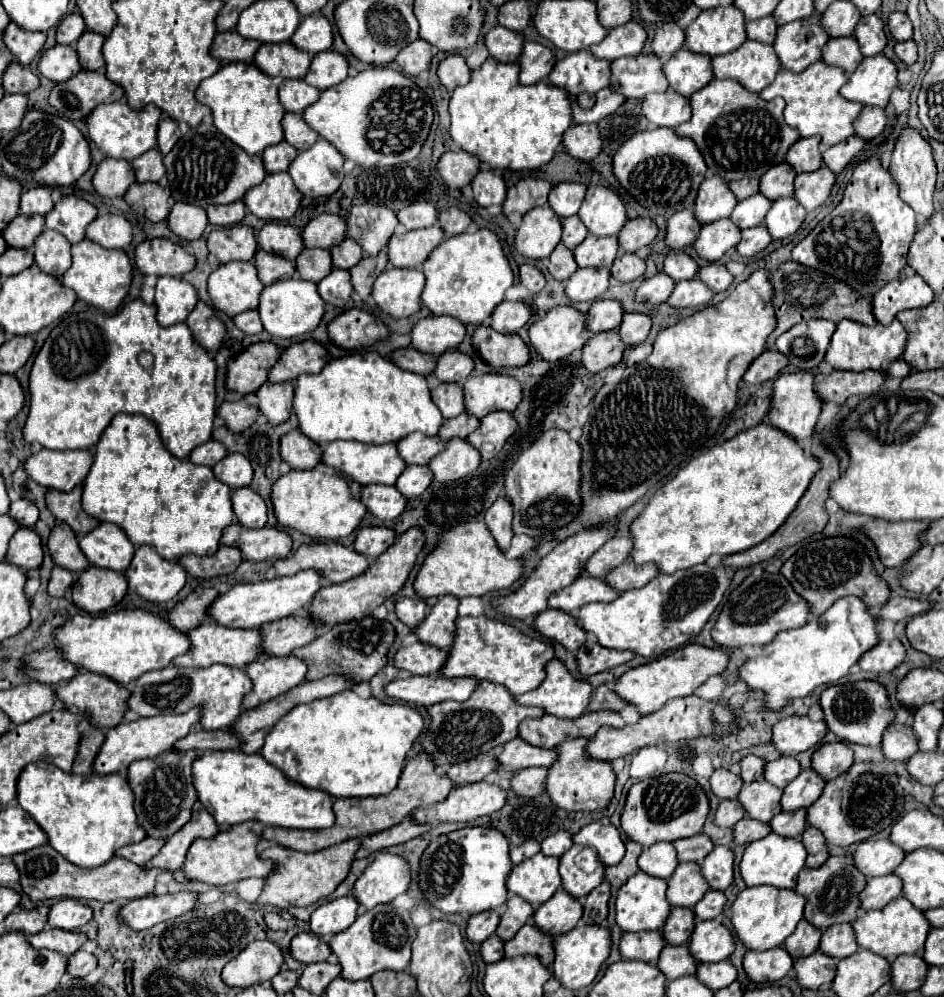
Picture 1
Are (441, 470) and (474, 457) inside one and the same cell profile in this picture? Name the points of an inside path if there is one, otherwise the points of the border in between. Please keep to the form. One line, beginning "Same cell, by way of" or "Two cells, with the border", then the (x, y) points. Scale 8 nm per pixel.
Same cell, by way of (463, 455)

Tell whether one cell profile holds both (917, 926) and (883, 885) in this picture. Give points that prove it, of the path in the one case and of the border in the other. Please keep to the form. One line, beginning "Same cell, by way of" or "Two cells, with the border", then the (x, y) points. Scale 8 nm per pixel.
Two cells, with the border (860, 912), (881, 910), (886, 904), (903, 895)

